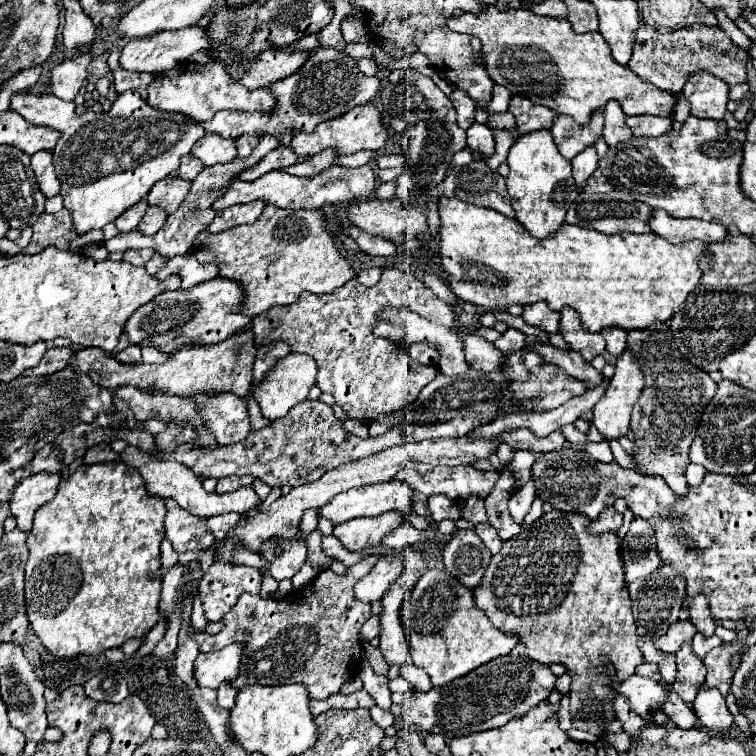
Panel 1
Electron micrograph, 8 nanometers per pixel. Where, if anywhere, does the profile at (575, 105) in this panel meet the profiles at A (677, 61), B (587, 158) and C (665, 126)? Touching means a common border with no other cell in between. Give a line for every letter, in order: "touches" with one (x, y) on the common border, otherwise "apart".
A: touches (649, 81)
B: apart
C: touches (650, 114)

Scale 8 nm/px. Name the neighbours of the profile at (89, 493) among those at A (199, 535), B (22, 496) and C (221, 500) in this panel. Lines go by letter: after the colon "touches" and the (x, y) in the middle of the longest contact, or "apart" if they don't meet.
A: touches (164, 519)
B: touches (45, 503)
C: touches (143, 480)

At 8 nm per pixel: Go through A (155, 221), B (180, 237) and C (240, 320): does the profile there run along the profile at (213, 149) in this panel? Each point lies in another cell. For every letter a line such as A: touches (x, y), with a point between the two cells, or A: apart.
A: apart
B: touches (221, 163)
C: apart

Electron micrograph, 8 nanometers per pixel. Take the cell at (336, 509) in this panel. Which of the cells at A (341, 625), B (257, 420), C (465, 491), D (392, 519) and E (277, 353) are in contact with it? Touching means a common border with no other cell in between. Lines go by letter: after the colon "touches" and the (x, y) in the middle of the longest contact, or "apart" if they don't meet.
A: apart
B: apart
C: touches (407, 483)
D: touches (373, 516)
E: apart

